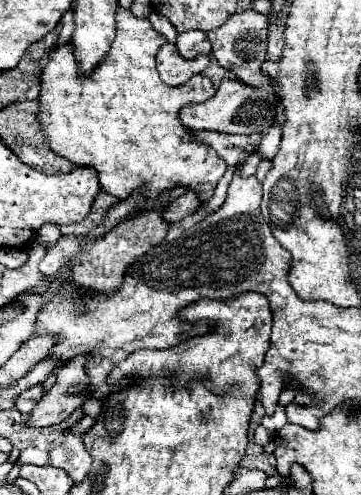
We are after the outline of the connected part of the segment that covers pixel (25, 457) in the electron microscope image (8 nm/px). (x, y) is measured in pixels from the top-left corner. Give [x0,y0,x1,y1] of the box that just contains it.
[17,447,49,467]

